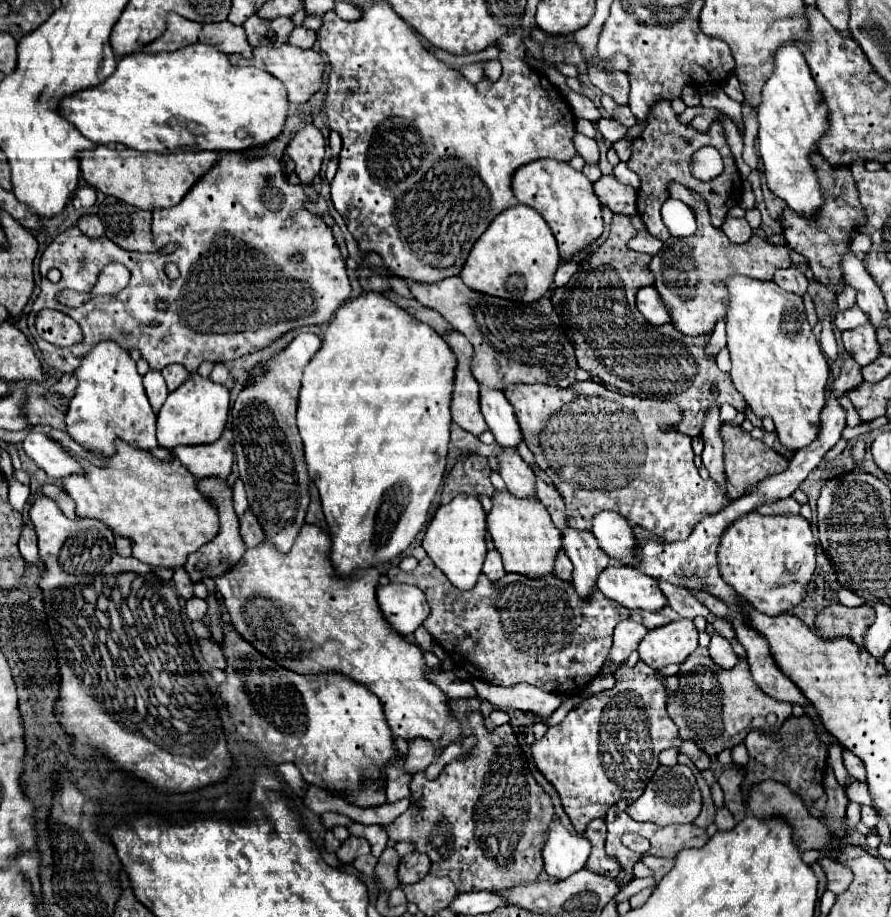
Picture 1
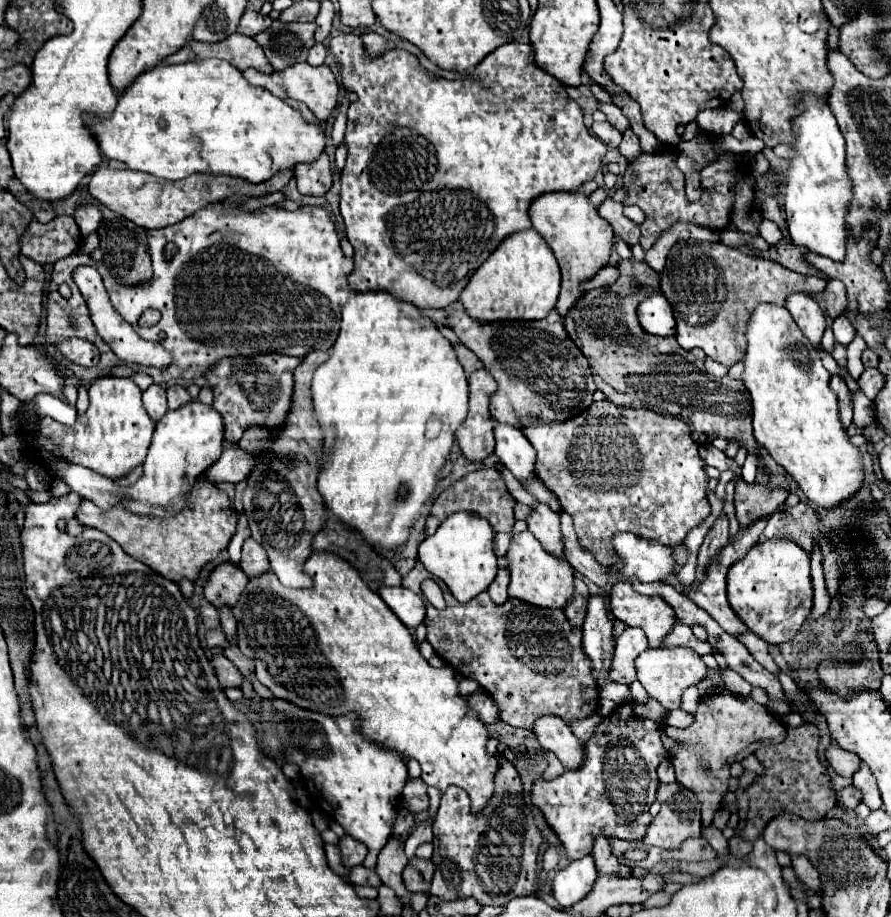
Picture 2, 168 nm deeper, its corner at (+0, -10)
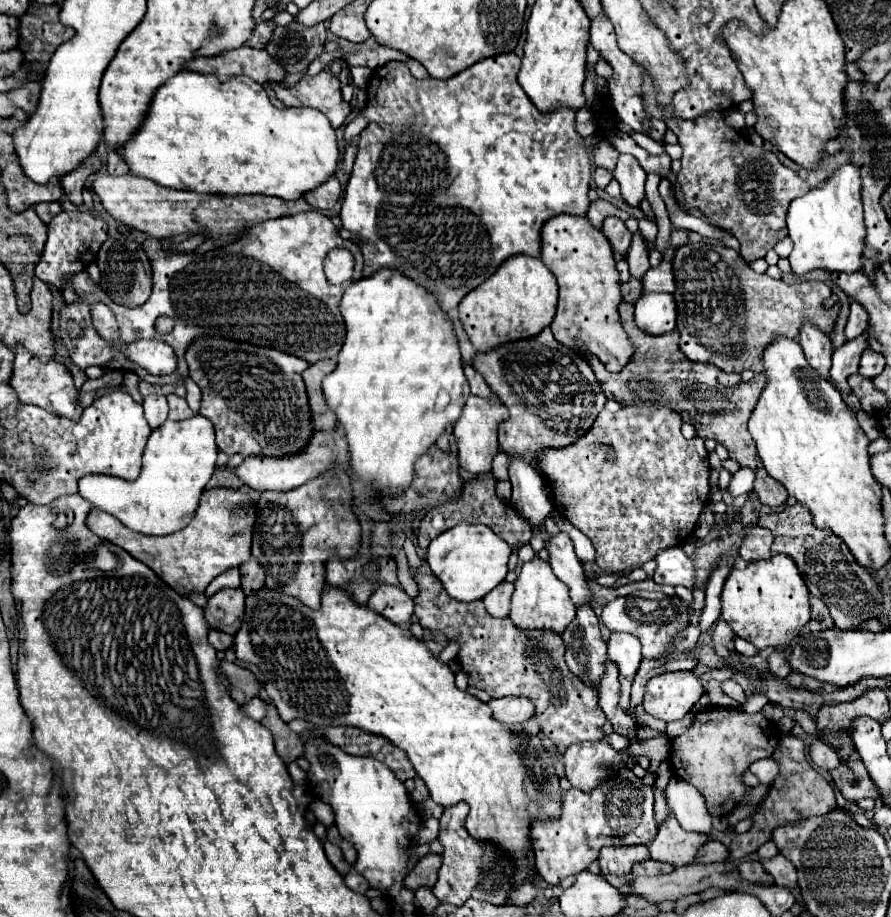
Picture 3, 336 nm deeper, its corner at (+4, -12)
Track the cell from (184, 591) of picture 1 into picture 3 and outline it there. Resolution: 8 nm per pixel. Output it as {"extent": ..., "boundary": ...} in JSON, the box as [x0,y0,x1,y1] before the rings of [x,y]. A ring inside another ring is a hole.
{"extent":[208,631,234,651],"boundary":[[[210,631],[208,641],[210,641],[218,651],[226,651],[228,647],[234,645],[234,637],[230,637],[230,635],[222,633],[222,631]]]}

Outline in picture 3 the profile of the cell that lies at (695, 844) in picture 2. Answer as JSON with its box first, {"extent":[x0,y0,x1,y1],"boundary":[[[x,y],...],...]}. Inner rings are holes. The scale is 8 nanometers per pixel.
{"extent":[696,841,728,863],"boundary":[[[710,841],[706,847],[700,847],[696,861],[698,863],[714,863],[714,861],[724,861],[728,859],[728,847],[724,847],[720,841]]]}

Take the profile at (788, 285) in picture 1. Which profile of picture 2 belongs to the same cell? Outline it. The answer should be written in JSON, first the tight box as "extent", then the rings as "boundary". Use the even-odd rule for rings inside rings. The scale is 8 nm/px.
{"extent":[784,293,826,347],"boundary":[[[788,293],[784,299],[784,307],[792,313],[794,321],[808,337],[808,341],[814,347],[820,347],[820,339],[826,329],[826,323],[824,323],[822,309],[812,301],[812,297],[806,293]]]}

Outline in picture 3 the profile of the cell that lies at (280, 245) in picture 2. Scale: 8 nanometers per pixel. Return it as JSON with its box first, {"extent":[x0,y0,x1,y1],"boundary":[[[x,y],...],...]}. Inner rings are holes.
{"extent":[60,211,362,385],"boundary":[[[308,211],[308,213],[298,213],[298,215],[290,215],[290,217],[280,217],[280,219],[270,219],[264,223],[256,223],[252,225],[242,239],[208,251],[206,259],[204,255],[194,255],[194,253],[168,253],[172,247],[172,243],[168,239],[150,239],[144,243],[144,249],[152,261],[152,271],[154,271],[154,289],[150,299],[136,309],[126,309],[122,305],[116,305],[108,299],[108,295],[96,287],[88,273],[82,271],[80,275],[72,277],[72,285],[78,293],[78,301],[72,305],[64,305],[62,313],[60,313],[60,337],[64,341],[64,345],[70,351],[72,361],[80,367],[86,369],[90,365],[98,365],[98,367],[110,367],[112,369],[128,369],[134,371],[140,379],[154,383],[154,385],[164,385],[164,383],[176,383],[188,377],[188,365],[184,359],[184,351],[188,347],[188,343],[200,335],[224,335],[226,339],[240,339],[240,341],[250,341],[256,343],[260,347],[272,347],[284,353],[292,353],[300,359],[306,359],[308,363],[316,363],[318,359],[326,359],[326,357],[336,357],[340,353],[340,347],[344,345],[344,337],[346,337],[346,325],[344,319],[340,315],[340,299],[344,293],[344,285],[330,285],[328,279],[324,277],[324,269],[322,269],[322,261],[328,255],[330,249],[336,247],[346,247],[352,251],[354,259],[356,259],[356,267],[354,273],[362,273],[362,253],[360,247],[356,247],[356,243],[352,241],[344,241],[338,235],[338,229],[334,227],[334,223],[322,215],[320,211]],[[96,295],[95,301],[102,302],[110,307],[110,311],[116,315],[118,319],[118,327],[122,331],[126,331],[126,343],[134,343],[138,339],[162,339],[166,343],[170,343],[176,351],[178,357],[178,367],[174,373],[170,375],[162,375],[162,377],[154,377],[148,371],[140,369],[136,363],[130,363],[122,351],[114,351],[114,345],[104,341],[98,331],[92,327],[92,315],[90,315],[90,304]],[[160,315],[168,315],[174,317],[176,325],[174,331],[168,335],[158,335],[154,329],[154,321]],[[68,321],[76,321],[82,327],[82,337],[72,339],[66,333],[66,323]]]}

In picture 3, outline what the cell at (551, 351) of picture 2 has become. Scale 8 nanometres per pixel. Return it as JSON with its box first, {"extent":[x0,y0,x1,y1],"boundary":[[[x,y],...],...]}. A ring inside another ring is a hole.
{"extent":[474,327,608,465],"boundary":[[[548,327],[532,339],[500,345],[492,353],[476,353],[474,369],[510,411],[510,419],[500,423],[498,429],[502,451],[530,465],[544,449],[562,449],[576,443],[608,401],[586,359],[572,355],[568,347],[564,349]]]}

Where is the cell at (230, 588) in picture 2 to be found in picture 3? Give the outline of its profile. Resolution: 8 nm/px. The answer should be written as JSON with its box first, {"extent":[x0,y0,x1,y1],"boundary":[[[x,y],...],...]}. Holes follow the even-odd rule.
{"extent":[204,589,246,635],"boundary":[[[222,589],[208,599],[204,615],[212,629],[236,635],[244,617],[244,607],[246,595],[242,593],[242,589]]]}

